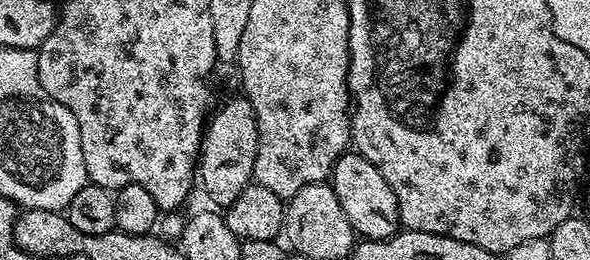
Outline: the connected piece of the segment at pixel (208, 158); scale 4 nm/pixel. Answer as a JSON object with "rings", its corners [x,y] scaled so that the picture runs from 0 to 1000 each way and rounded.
{"rings":[[[414,373],[388,381],[375,415],[359,431],[353,462],[347,519],[341,531],[337,600],[337,719],[347,731],[359,792],[380,804],[405,758],[414,719],[431,700],[432,588],[439,558],[436,454],[432,419],[425,419],[425,388]]]}

